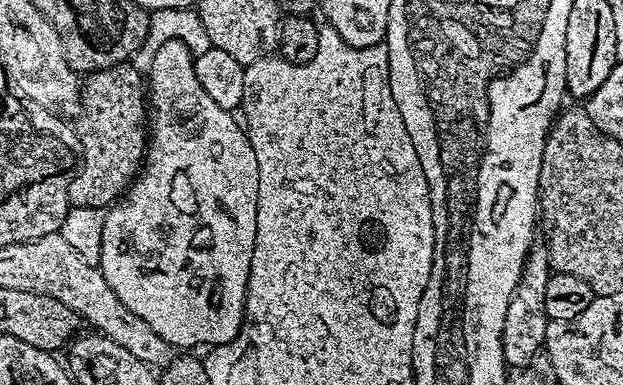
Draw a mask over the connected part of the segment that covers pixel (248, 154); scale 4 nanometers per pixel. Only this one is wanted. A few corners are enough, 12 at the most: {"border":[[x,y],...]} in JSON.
{"border":[[185,42],[106,209],[105,282],[167,344],[237,338],[257,154]]}

